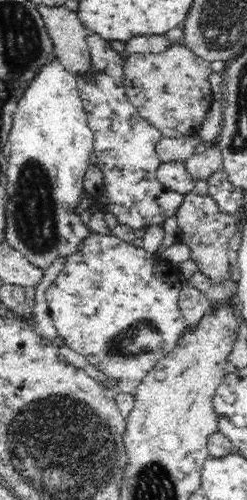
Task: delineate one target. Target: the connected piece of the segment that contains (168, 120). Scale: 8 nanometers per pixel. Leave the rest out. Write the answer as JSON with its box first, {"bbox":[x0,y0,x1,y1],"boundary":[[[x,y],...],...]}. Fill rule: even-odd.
{"bbox":[122,40,214,138],"boundary":[[[168,40],[162,51],[130,53],[122,66],[127,98],[162,137],[186,138],[202,129],[214,97],[208,80],[214,73],[211,62],[197,56],[181,41]]]}

